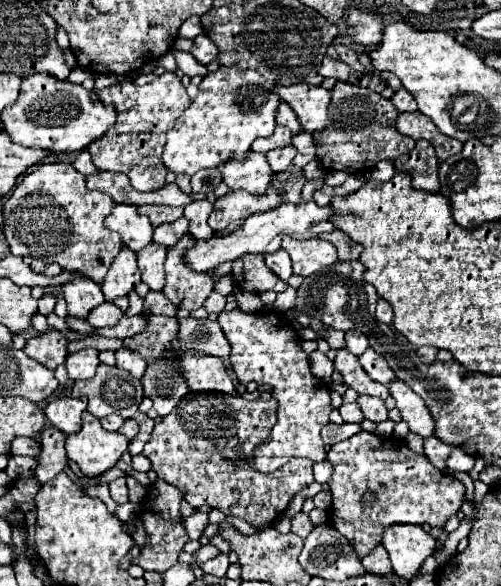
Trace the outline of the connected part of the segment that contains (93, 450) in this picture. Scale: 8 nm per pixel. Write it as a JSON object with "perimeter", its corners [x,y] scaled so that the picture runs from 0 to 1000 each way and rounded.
{"perimeter":[[[176,703],[164,706],[160,737],[132,744],[132,775],[172,812],[192,812],[220,802],[251,765],[251,744],[208,734],[200,717]]]}

